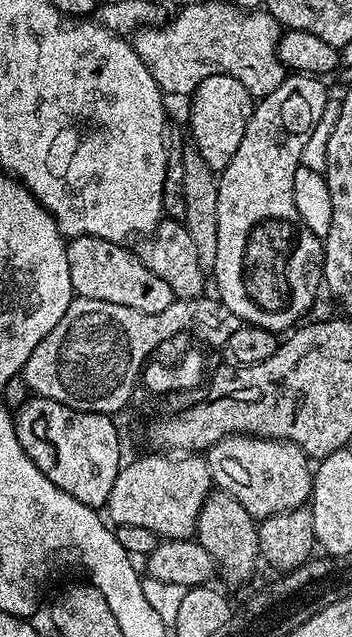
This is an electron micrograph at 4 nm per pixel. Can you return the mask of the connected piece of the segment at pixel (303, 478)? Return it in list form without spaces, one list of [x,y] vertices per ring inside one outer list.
[[[225,435],[222,441],[208,448],[206,458],[213,484],[230,493],[257,521],[293,511],[311,500],[313,468],[307,453],[290,441],[260,439],[257,435]]]

